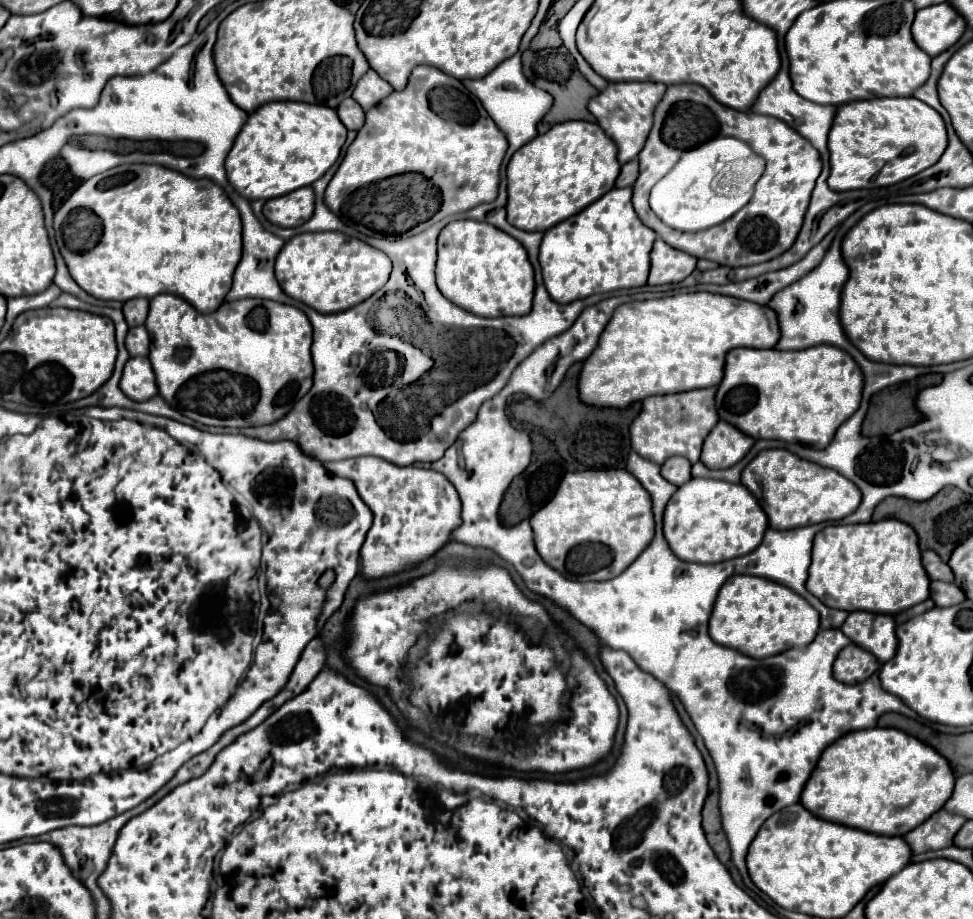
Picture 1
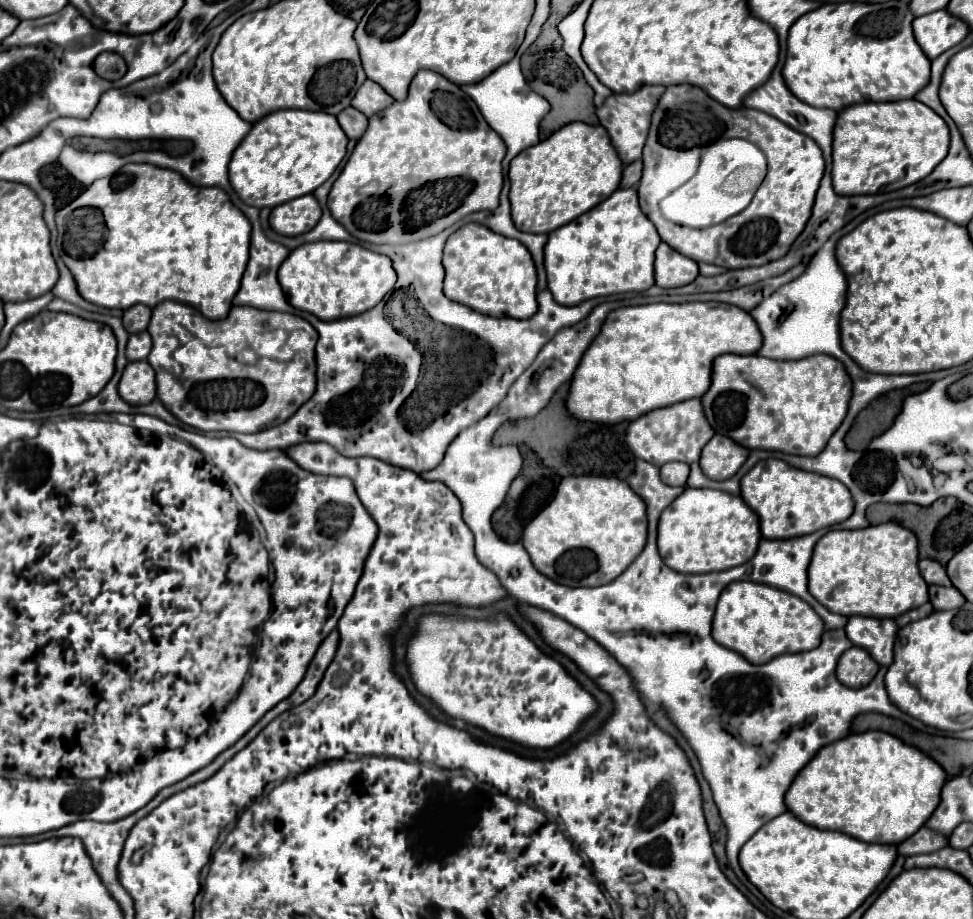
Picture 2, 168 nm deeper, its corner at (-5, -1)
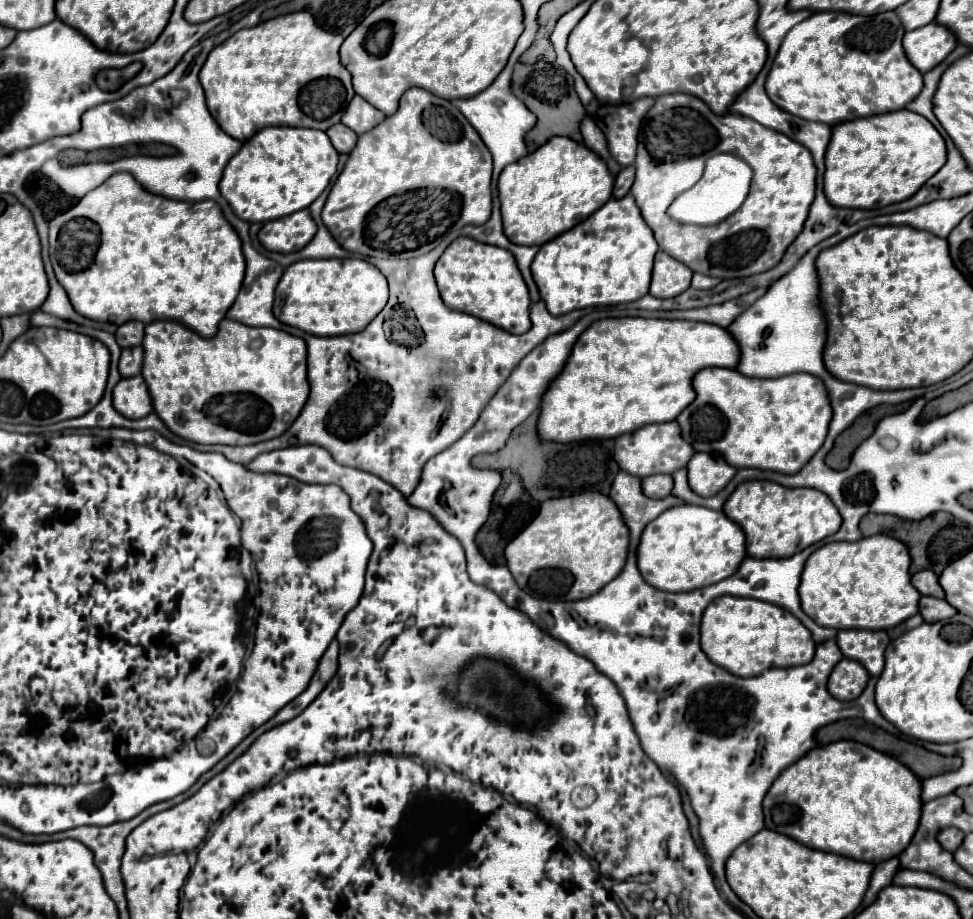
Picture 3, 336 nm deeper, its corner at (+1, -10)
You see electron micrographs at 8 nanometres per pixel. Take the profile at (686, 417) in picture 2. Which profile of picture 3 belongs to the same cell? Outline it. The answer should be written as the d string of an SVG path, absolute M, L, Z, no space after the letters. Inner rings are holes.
M676 420L664 424L648 424L634 432L622 434L616 438L616 448L614 448L614 460L618 462L618 466L638 478L646 478L652 474L674 474L676 470L686 468L692 456L694 448L682 438Z

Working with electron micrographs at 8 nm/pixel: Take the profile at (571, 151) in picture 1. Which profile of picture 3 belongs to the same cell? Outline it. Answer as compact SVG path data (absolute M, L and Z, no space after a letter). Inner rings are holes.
M554 136L536 152L502 170L498 190L504 234L524 246L542 246L604 206L612 196L612 184L606 162L594 150L568 136Z

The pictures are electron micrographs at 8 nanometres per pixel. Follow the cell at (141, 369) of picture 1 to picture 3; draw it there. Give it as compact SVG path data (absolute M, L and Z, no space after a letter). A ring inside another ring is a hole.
M142 376L122 378L114 386L114 408L126 418L144 418L152 412L152 398Z

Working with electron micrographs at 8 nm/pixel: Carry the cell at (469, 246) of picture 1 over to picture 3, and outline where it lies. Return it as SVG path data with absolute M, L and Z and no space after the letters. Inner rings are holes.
M460 236L444 250L436 262L434 274L440 296L448 308L472 314L512 334L524 334L530 330L528 288L514 262L514 256L508 250Z

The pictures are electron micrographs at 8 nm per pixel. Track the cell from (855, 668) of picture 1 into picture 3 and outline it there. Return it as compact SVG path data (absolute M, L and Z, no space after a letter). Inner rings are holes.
M842 658L828 680L828 692L838 700L854 700L858 698L868 682L868 670L850 658Z

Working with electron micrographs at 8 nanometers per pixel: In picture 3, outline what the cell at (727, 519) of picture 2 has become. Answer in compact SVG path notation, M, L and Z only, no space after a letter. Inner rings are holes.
M682 504L660 514L646 526L638 546L638 568L646 582L658 590L688 592L716 584L732 576L746 558L746 538L742 528L724 512L704 506Z

